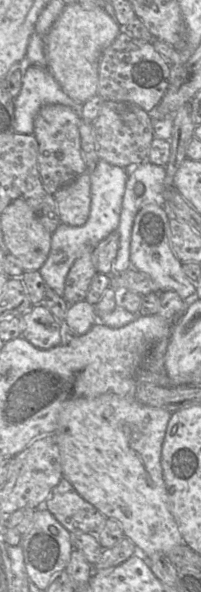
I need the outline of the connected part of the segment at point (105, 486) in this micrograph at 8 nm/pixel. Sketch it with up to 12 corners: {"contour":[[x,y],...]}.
{"contour":[[68,403],[63,477],[145,558],[185,544],[161,465],[171,415]]}

